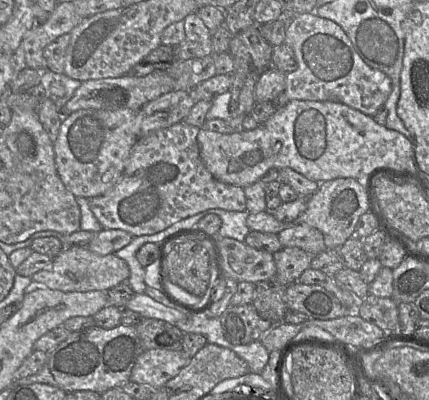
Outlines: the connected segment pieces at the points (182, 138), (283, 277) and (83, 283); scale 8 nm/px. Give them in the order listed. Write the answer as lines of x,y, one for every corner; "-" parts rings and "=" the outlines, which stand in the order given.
184,121
139,137
115,186
101,196
89,199
89,206
104,229
121,229
134,237
158,233
172,224
212,208
246,210
244,189
216,180
205,167
199,151
199,128
=
284,247
273,254
276,265
275,279
282,285
290,285
298,281
300,275
310,268
316,255
310,255
298,247
=
66,246
54,257
51,266
40,270
31,277
33,285
46,286
63,292
108,291
112,287
127,282
130,275
128,264
115,253
99,255
85,246

